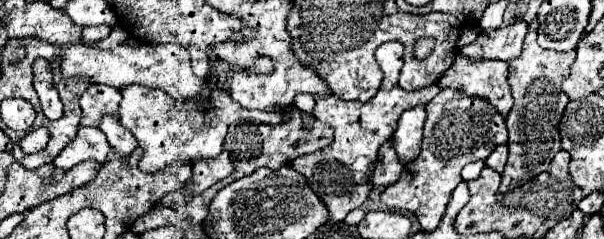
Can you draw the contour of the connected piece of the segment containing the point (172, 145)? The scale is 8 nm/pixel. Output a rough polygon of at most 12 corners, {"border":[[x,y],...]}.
{"border":[[208,81],[184,103],[122,87],[120,123],[144,149],[138,167],[216,157],[230,123],[276,125]]}

